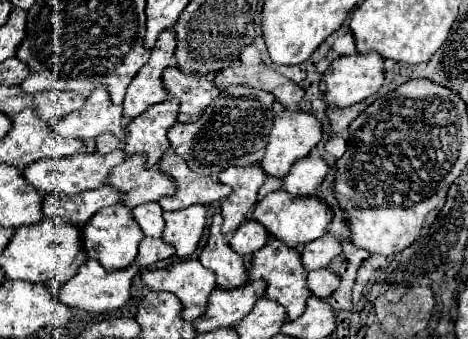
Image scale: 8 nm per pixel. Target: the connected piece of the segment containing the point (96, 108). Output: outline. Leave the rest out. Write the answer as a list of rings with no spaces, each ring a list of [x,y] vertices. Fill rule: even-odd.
[[[98,87],[82,109],[72,111],[64,119],[52,123],[52,131],[60,137],[78,137],[82,141],[94,139],[100,133],[114,133],[124,139],[126,127],[122,117],[122,105],[114,105],[110,101],[108,89]]]

